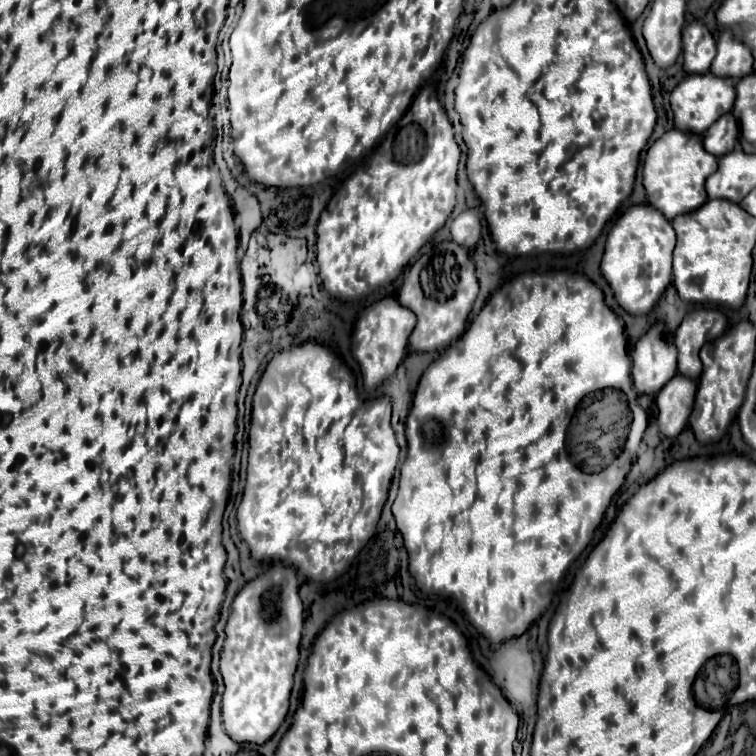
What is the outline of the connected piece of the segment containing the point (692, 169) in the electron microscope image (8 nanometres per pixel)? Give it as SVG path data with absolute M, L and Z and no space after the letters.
M669 129L659 137L645 155L643 185L647 191L647 201L659 209L667 219L681 213L695 211L707 201L705 181L717 169L717 157L703 149L703 139L697 133L687 133L681 129Z

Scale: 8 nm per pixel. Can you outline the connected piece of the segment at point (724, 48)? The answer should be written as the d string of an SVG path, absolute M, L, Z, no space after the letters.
M723 29L717 39L717 55L711 63L711 73L739 79L753 71L751 49L741 41L739 33Z

